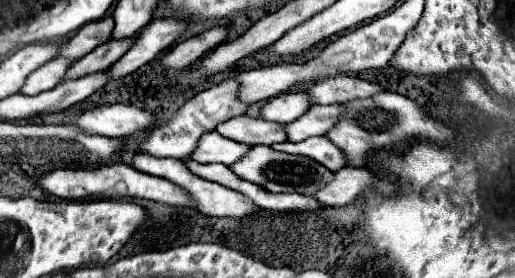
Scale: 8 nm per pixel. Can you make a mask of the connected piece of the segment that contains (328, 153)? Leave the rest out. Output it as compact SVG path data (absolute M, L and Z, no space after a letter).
M309 137L299 143L285 141L285 143L273 145L273 149L291 153L291 155L311 157L311 159L319 161L321 165L325 165L329 171L337 171L337 169L343 169L349 165L349 161L345 161L345 153L341 153L341 149L337 149L327 137Z

